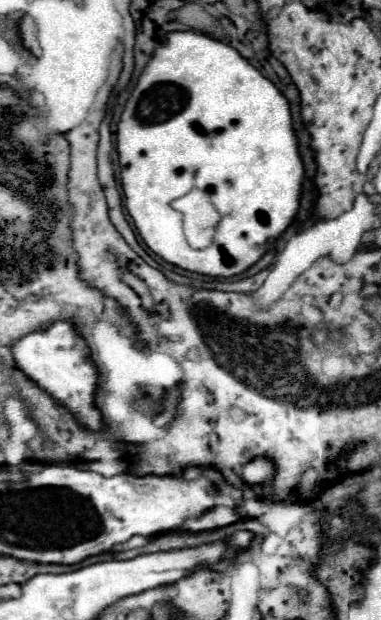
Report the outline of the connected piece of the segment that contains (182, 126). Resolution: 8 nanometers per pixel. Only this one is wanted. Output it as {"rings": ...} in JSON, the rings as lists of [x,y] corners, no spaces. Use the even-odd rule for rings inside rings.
{"rings":[[[168,33],[166,43],[154,51],[124,107],[116,131],[116,147],[124,206],[134,219],[140,237],[156,255],[182,269],[216,277],[238,275],[268,251],[298,213],[304,163],[286,97],[234,47],[206,33]],[[194,187],[206,191],[220,213],[220,223],[206,249],[192,249],[186,243],[182,221],[176,221],[176,211],[170,207],[174,199]]]}

